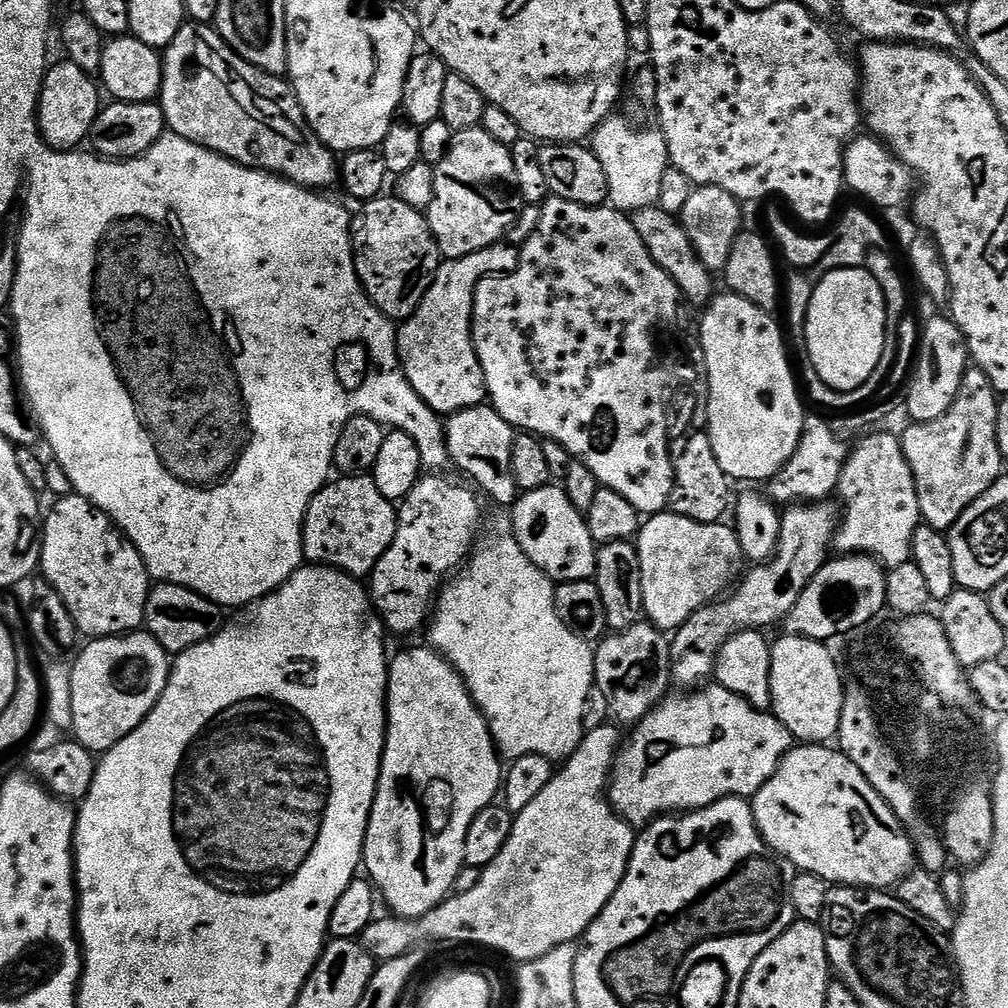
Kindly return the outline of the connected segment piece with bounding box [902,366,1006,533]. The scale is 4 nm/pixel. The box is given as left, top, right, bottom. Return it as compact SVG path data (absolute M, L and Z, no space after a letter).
M969 366L964 371L962 386L958 390L958 398L942 414L942 418L934 418L934 422L909 423L908 429L902 432L902 443L906 462L912 467L914 486L918 494L918 506L923 523L929 524L934 530L947 533L948 529L958 522L961 516L979 496L986 494L990 486L1002 474L1000 467L1005 467L1005 460L998 454L998 438L994 434L994 422L998 422L998 406L1000 400L996 387L986 378L981 368Z

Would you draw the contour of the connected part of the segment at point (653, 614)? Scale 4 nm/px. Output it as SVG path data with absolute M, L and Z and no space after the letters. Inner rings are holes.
M671 510L649 515L641 523L635 546L642 570L644 616L657 628L680 628L690 614L721 595L719 592L727 586L736 563L742 560L735 527L726 525L694 522Z

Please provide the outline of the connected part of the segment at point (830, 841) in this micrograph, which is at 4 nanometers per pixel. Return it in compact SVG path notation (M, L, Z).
M801 743L799 746L793 746L780 759L780 765L776 773L768 779L766 786L762 786L762 790L758 790L750 800L760 836L767 842L768 847L773 848L780 856L785 856L799 871L818 874L818 878L825 880L829 886L867 888L869 890L895 889L901 880L906 879L912 873L912 869L917 863L916 849L912 846L912 837L908 835L908 829L901 825L900 820L894 814L894 810L890 810L888 803L880 797L878 790L874 790L874 786L870 786L866 774L862 774L862 770L858 770L858 766L854 766L854 762L850 762L850 758L846 758L843 752L835 747L832 747L833 749L828 747L832 746Z

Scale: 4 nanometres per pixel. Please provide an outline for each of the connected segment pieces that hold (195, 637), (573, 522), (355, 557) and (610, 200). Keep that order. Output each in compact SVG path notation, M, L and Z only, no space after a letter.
M153 583L148 590L143 627L170 654L179 654L198 646L206 638L220 631L226 623L221 605L202 598L194 590L186 590L177 584Z
M549 486L523 493L516 503L511 505L512 529L511 535L522 546L522 550L534 562L534 566L542 569L554 582L574 582L575 580L590 580L596 575L597 543L592 539L585 513L579 512L564 493L563 487Z
M371 475L329 479L310 502L304 519L304 559L316 566L336 568L348 576L371 577L378 558L394 542L397 515L397 505L378 490Z
M613 114L592 131L590 147L602 162L608 187L607 203L618 212L631 214L660 203L662 174L669 168L666 138L655 127L639 128L624 116Z

